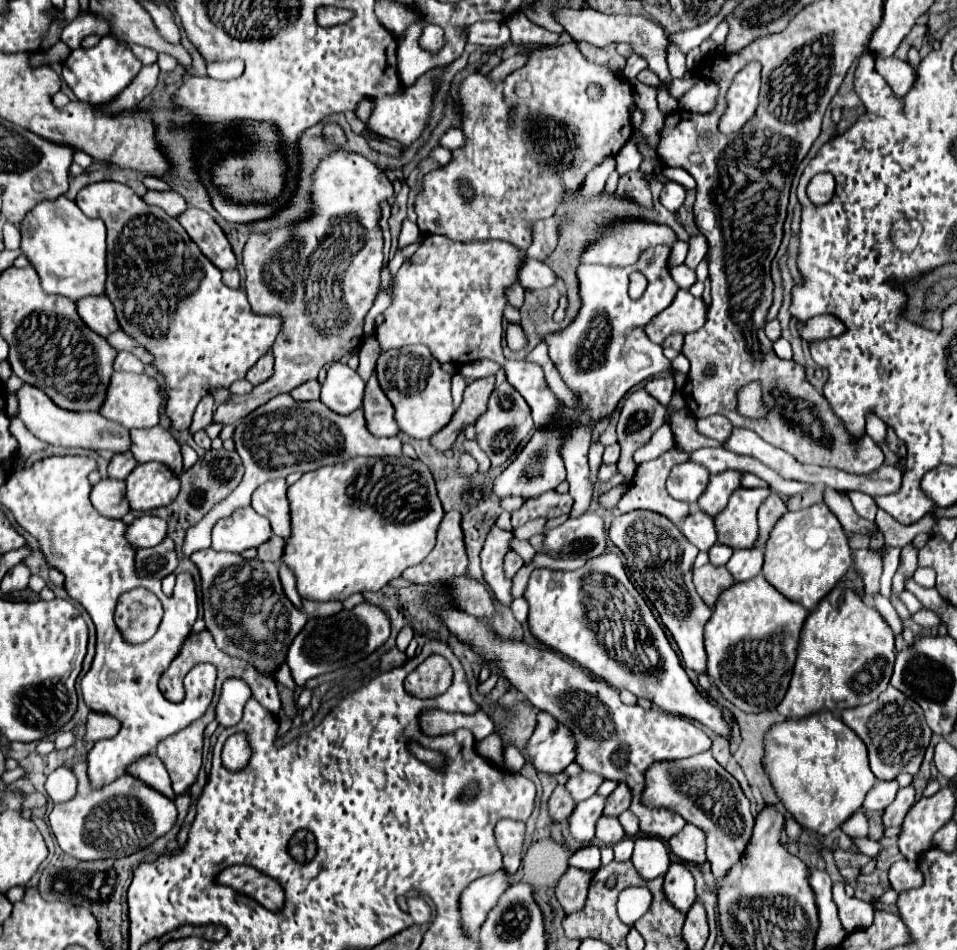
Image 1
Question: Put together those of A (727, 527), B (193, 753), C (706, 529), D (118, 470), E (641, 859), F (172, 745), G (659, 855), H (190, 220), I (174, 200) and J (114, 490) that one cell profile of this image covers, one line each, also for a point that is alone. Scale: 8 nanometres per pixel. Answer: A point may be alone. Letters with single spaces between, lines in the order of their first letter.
A
B F
C
D
E G
H
I
J

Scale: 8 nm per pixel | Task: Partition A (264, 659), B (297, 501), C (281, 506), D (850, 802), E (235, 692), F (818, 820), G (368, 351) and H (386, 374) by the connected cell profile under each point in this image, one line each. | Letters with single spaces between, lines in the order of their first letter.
A
B
C
D F
E
G
H

